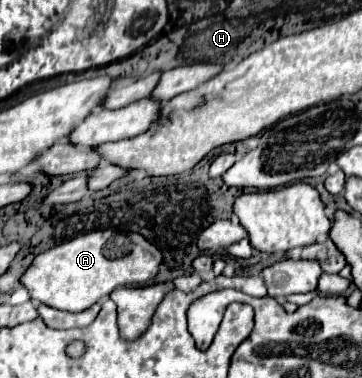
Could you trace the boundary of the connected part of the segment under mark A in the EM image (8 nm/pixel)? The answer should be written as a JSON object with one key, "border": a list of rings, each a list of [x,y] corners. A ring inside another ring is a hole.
{"border":[[[112,229],[92,231],[40,253],[22,275],[22,283],[34,301],[74,313],[100,303],[116,287],[152,281],[158,275],[162,261],[162,251],[140,233],[118,233]]]}

